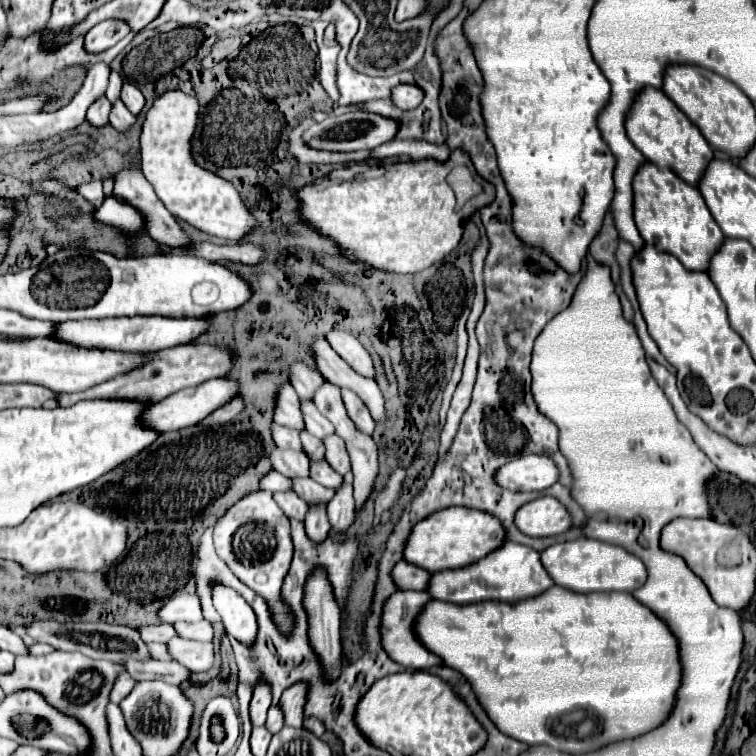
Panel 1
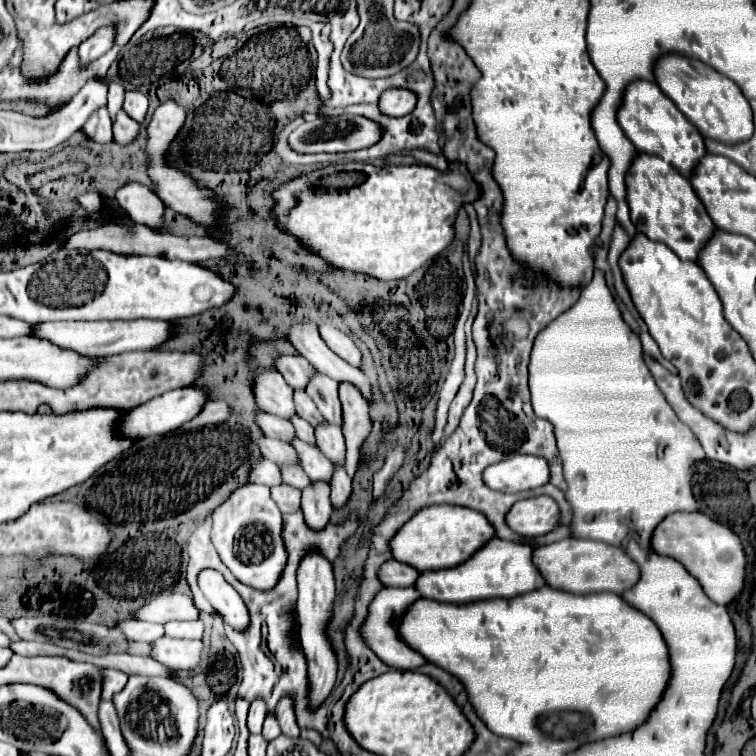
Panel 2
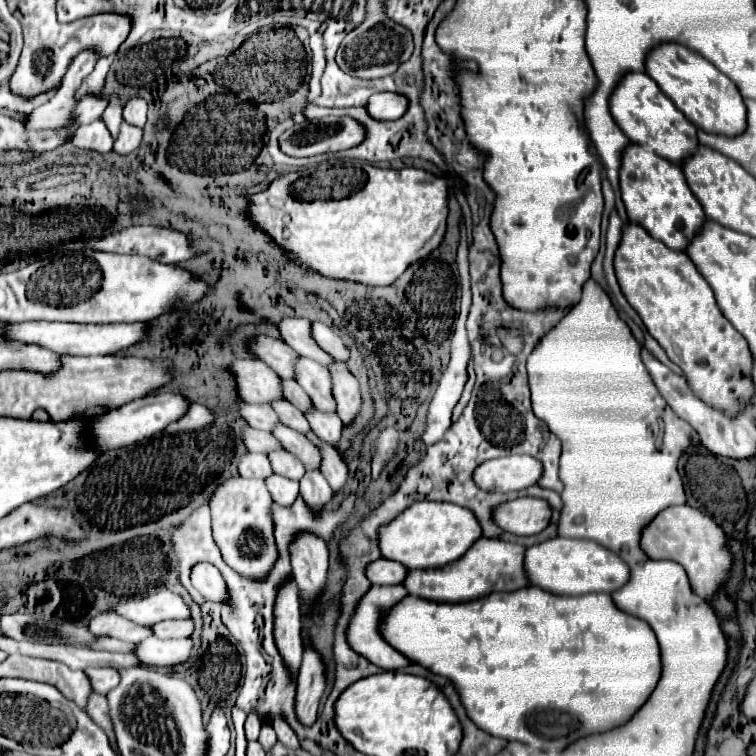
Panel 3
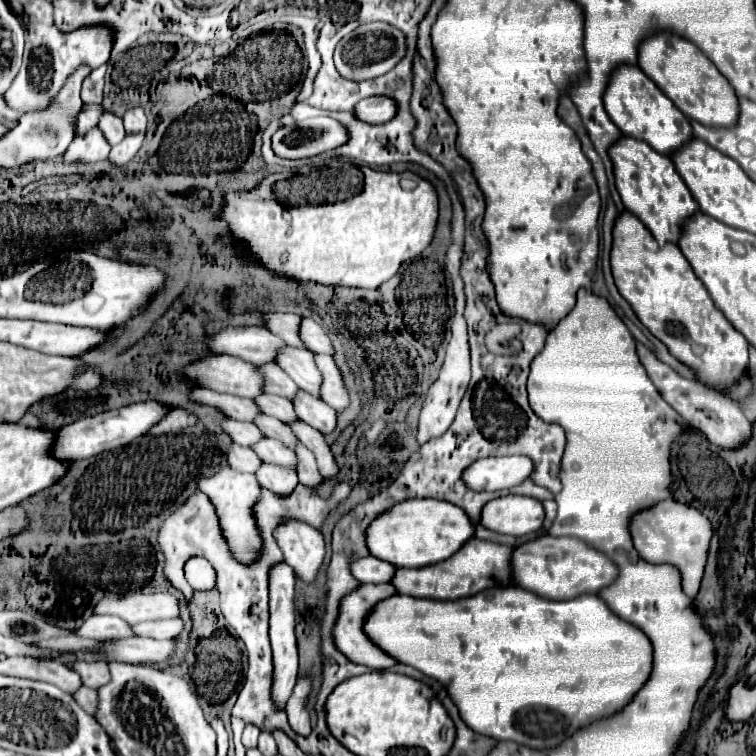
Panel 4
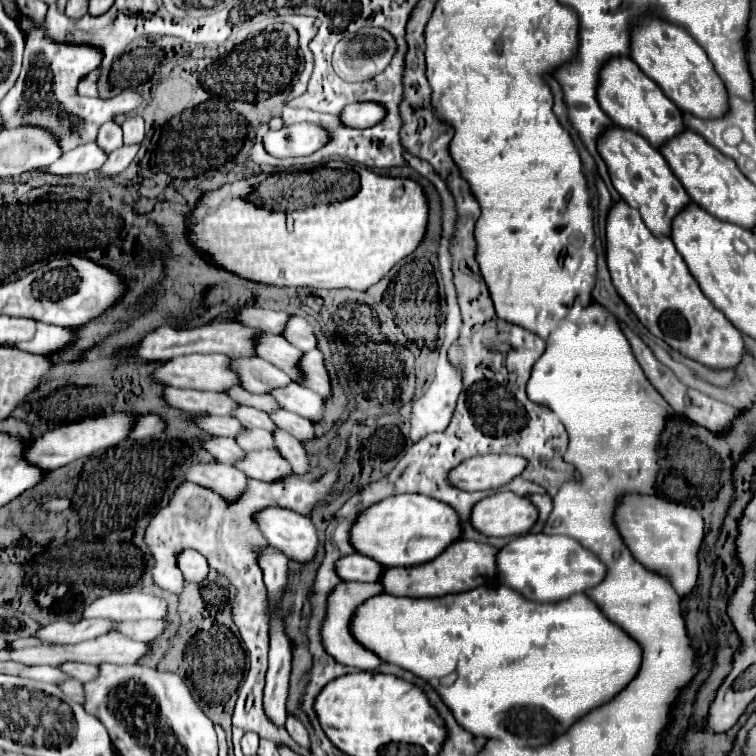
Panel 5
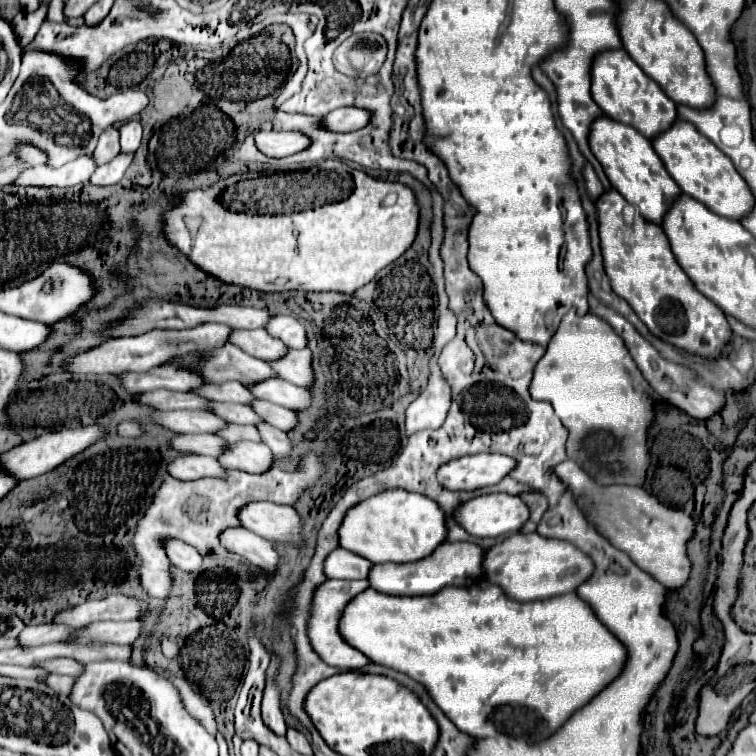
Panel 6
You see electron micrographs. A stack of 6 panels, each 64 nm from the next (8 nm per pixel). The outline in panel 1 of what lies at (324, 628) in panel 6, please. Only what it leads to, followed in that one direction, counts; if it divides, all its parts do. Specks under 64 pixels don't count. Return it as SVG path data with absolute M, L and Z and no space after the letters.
M398 590L396 594L388 596L388 600L382 606L382 620L380 620L380 644L384 648L384 652L388 654L390 660L396 660L396 664L410 668L410 670L426 670L430 666L442 664L442 660L438 656L434 656L432 652L428 652L414 636L412 632L412 624L414 618L418 616L418 612L422 610L422 606L432 600L428 596L428 592L416 592L416 590Z

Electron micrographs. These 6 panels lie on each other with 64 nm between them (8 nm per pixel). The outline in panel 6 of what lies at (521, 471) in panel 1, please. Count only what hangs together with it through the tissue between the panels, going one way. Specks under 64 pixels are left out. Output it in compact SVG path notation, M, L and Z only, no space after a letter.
M474 454L460 456L440 466L436 476L442 488L476 490L494 486L516 466L516 460L504 454Z

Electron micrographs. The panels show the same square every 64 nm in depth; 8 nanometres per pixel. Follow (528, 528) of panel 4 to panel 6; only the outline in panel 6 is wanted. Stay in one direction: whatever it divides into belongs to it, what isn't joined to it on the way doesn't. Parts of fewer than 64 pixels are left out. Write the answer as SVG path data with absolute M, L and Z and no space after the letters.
M482 494L456 508L454 520L470 536L498 538L518 532L528 520L528 508L512 494Z

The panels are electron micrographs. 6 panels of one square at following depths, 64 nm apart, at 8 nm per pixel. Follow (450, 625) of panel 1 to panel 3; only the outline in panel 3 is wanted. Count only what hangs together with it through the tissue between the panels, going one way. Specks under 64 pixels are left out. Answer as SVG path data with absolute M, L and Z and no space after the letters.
M524 588L522 592L492 592L492 596L482 596L480 600L470 600L464 604L440 604L432 600L420 600L416 596L406 596L400 600L400 604L394 604L390 612L386 612L380 618L380 630L384 640L396 648L396 652L408 656L414 664L420 664L422 668L428 668L432 674L448 678L456 692L460 692L460 702L464 704L468 718L484 732L504 738L504 740L516 740L534 748L542 750L562 750L576 738L594 734L594 732L606 732L616 728L618 724L624 724L632 718L634 710L638 710L644 700L654 690L658 678L660 678L660 650L656 636L644 620L638 620L634 616L624 614L614 606L608 594L584 594L584 596L556 596L550 592L544 592L540 588Z

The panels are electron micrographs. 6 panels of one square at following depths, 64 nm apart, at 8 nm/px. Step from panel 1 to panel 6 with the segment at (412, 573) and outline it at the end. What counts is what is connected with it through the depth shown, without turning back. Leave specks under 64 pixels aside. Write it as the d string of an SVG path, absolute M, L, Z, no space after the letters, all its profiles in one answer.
M344 548L332 550L324 560L324 576L340 580L366 580L372 564Z

